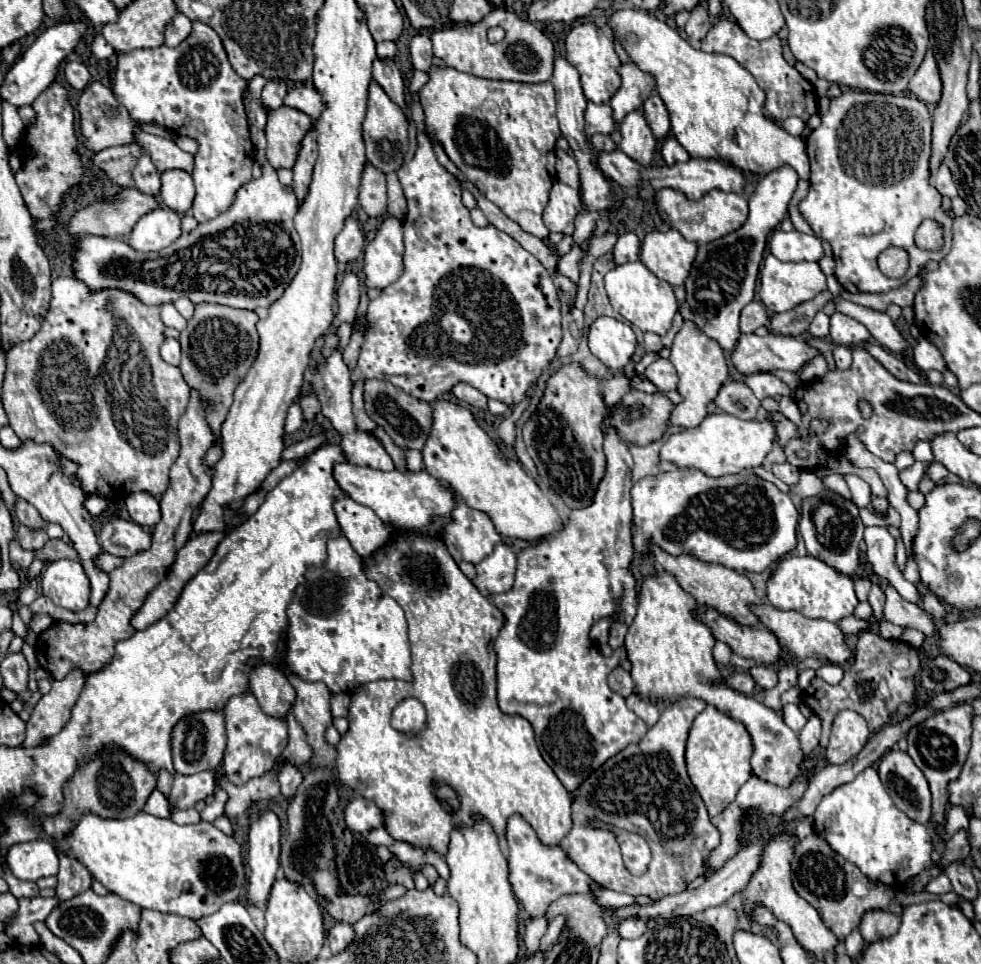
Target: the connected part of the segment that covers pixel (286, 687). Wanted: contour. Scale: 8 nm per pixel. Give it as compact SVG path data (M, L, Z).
M270 663L252 665L250 691L256 697L260 709L274 719L286 719L296 699L296 691L290 681Z

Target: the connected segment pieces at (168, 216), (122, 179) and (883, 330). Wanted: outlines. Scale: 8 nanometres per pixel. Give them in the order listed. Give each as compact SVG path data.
M154 209L134 225L128 243L140 251L160 251L180 237L180 215L172 209Z
M136 143L108 147L92 155L92 165L98 167L110 183L118 187L130 187L132 185L132 179L130 179L132 157L136 157L136 153L144 153L144 149Z
M834 297L830 299L836 307L836 311L860 321L862 325L866 325L866 329L870 331L870 335L886 349L890 349L892 353L898 353L902 357L908 357L910 351L910 343L900 335L900 331L896 329L896 325L892 323L892 319L882 313L882 311L874 311L862 305L856 305L844 297Z

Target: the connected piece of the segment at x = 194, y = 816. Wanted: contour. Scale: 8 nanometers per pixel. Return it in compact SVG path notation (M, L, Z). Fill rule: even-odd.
M172 807L170 819L174 823L180 823L180 825L190 825L192 821L200 821L200 813L196 809L176 809L176 807Z

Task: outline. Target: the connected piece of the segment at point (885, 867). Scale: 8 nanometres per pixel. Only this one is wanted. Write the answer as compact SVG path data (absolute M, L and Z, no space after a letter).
M866 767L854 781L836 787L820 801L814 813L814 831L870 881L894 889L904 887L908 879L932 867L930 855L934 839L938 839L934 827L914 823L896 809L874 767Z

